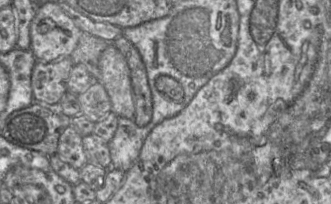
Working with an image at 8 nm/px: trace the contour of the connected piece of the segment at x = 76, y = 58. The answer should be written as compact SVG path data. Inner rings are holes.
M83 32L70 58L74 64L84 65L94 81L100 81L100 70L97 65L102 52L109 44L107 40Z

